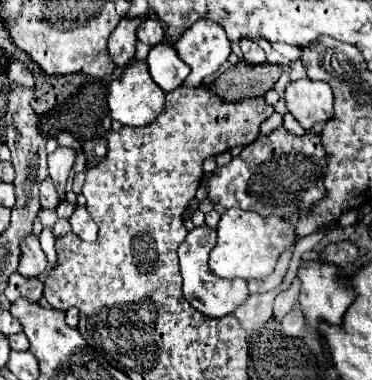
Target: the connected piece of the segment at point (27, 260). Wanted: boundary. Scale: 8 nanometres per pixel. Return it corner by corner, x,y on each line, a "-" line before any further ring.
31,233
23,245
21,245
21,261
17,267
17,273
25,279
41,277
41,273
47,269
47,257
39,245
39,239

